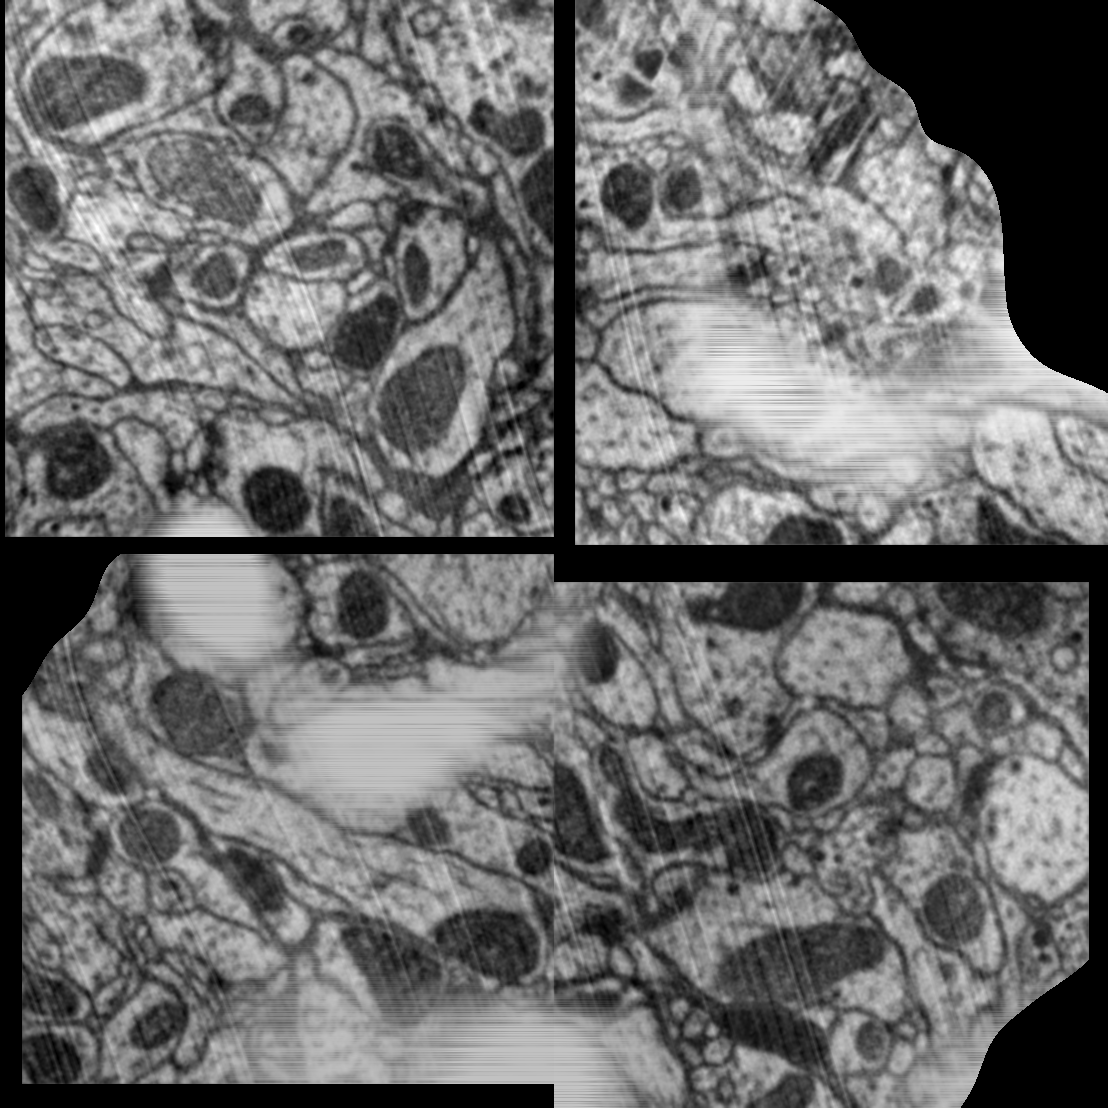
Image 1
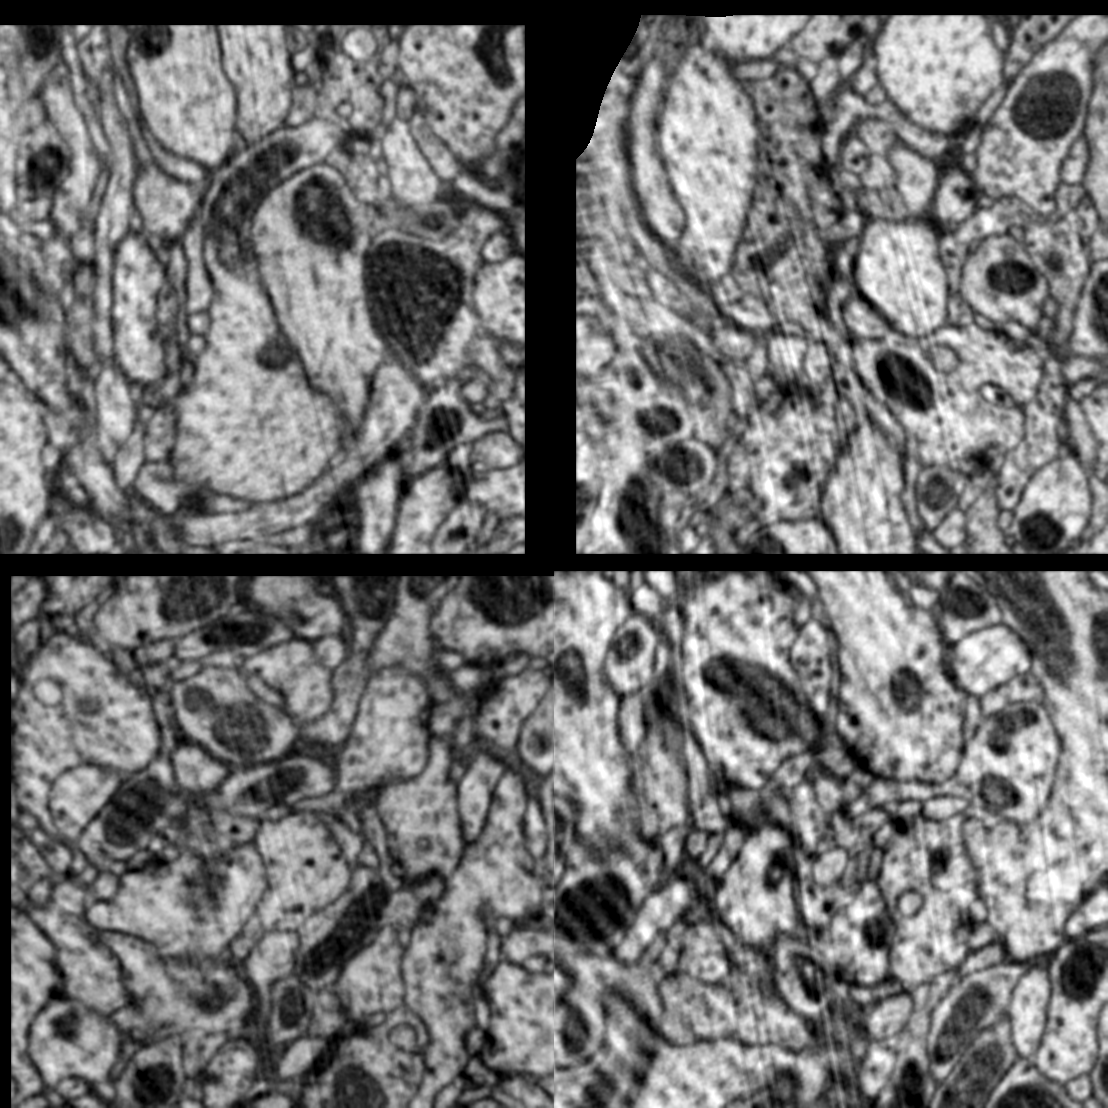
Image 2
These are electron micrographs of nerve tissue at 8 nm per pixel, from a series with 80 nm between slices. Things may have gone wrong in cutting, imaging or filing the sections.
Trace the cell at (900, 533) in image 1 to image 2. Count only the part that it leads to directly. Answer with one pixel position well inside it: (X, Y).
(861, 317)

